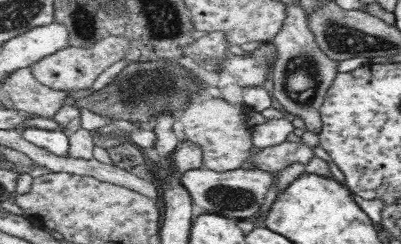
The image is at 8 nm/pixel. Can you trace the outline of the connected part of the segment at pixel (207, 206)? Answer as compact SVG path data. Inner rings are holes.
M205 168L186 171L180 178L181 183L192 197L195 215L217 214L221 217L249 219L259 212L265 201L265 193L271 185L277 184L280 171L261 171L253 168L239 168L231 171L216 172Z

